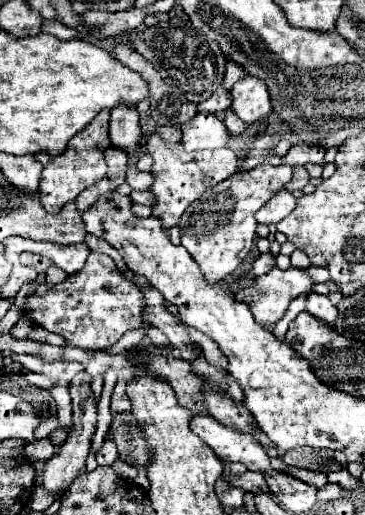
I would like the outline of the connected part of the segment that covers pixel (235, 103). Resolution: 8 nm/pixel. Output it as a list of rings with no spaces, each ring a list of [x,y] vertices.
[[[246,77],[246,79],[238,81],[232,87],[230,97],[232,97],[232,107],[230,109],[246,125],[252,125],[254,121],[272,113],[268,89],[256,77]]]

